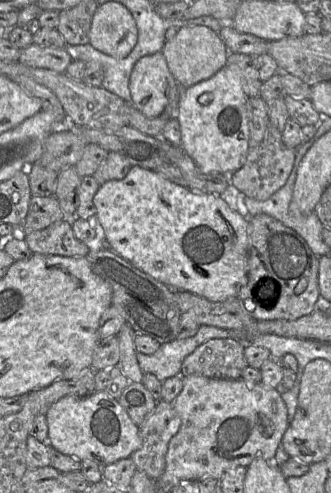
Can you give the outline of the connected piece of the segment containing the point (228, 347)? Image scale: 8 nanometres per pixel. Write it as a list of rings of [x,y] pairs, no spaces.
[[[231,338],[208,340],[183,360],[179,375],[240,380],[242,371],[247,367],[244,358],[246,345]]]

